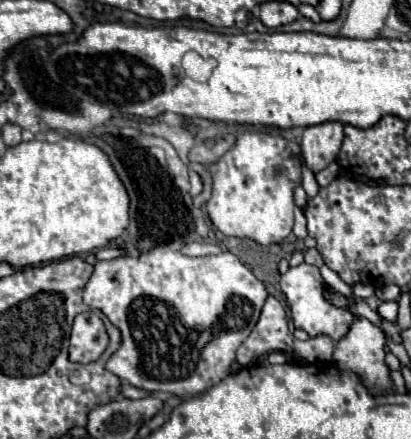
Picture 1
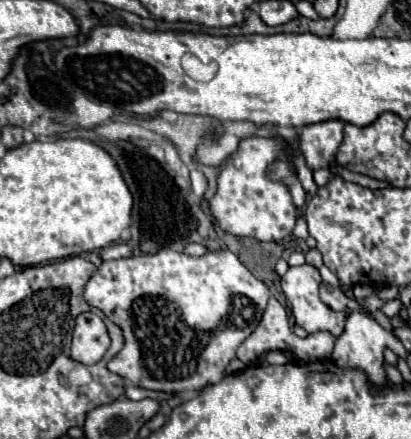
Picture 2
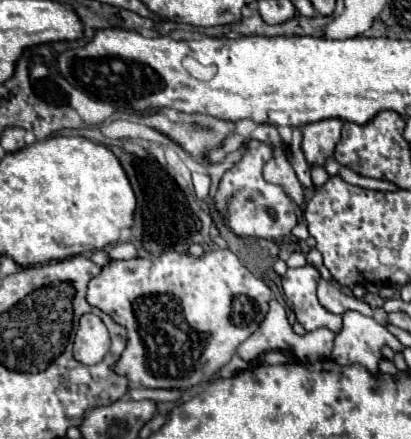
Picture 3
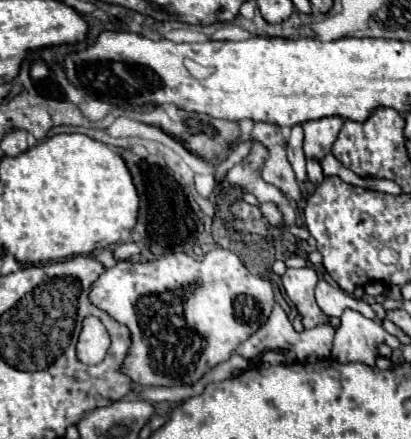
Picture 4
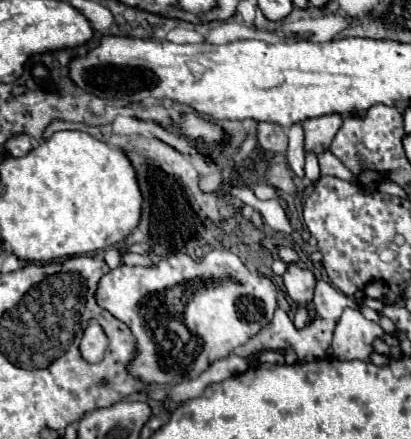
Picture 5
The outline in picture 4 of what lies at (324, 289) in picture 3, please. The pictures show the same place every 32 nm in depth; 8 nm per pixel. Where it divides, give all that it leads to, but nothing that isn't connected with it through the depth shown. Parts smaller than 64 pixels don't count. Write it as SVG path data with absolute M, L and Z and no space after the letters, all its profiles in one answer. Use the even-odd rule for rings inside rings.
M324 278L316 286L316 300L326 316L342 316L346 308L352 308L352 310L366 310L366 318L372 318L372 320L376 318L374 310L366 302L356 300L354 296L348 296L346 292L342 292L340 286L334 286Z

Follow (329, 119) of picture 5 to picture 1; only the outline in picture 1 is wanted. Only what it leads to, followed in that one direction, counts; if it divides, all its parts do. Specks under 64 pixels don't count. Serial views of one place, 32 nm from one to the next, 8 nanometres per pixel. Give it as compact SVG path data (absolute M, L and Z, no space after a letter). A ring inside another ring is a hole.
M324 122L318 126L304 128L300 136L300 146L306 166L312 172L324 170L328 164L336 160L342 140L344 140L344 124L340 122Z

